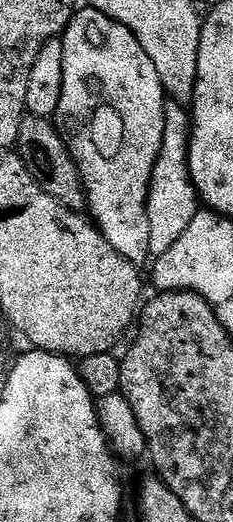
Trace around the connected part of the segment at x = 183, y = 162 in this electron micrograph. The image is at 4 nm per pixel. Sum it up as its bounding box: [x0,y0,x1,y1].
[149,103,199,258]

